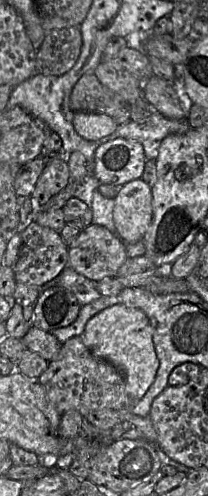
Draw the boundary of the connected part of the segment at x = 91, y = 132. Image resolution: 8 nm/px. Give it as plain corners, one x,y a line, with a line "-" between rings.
80,112
73,114
72,119
75,131
84,139
96,141
112,134
118,124
112,117
98,112

